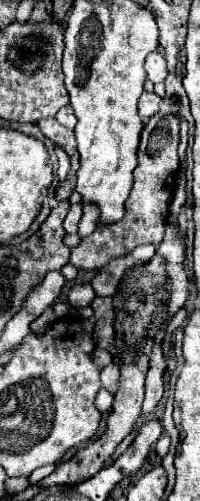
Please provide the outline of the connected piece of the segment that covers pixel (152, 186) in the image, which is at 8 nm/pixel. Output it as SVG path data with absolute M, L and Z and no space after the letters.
M156 113L154 117L148 119L148 123L142 129L142 139L138 147L138 167L134 169L134 187L126 201L126 215L122 221L114 225L98 227L92 235L84 237L76 249L72 249L70 263L76 269L96 271L104 267L108 261L116 257L124 257L138 245L154 243L158 247L158 243L164 237L164 227L166 227L168 207L170 207L168 203L174 195L176 171L180 167L178 123L180 121L176 115L164 115L164 113Z

